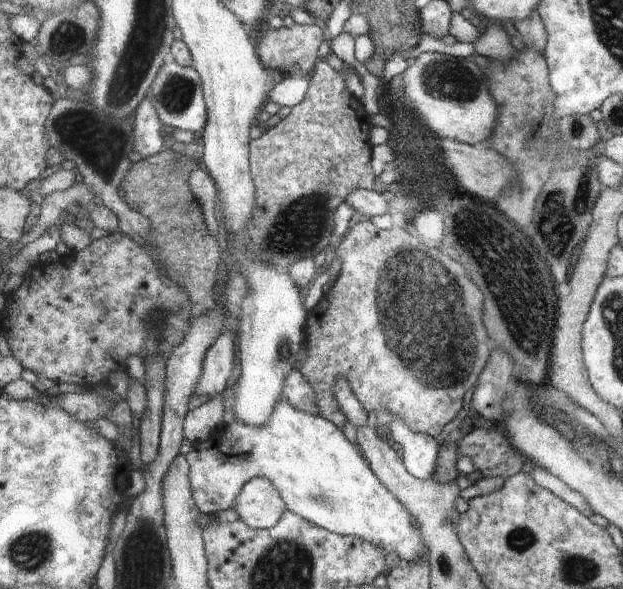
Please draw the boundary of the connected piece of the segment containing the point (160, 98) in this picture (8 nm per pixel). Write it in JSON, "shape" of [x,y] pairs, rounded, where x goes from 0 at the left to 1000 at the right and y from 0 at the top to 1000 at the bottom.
{"shape":[[[271,97],[257,115],[255,126],[246,134],[242,153],[236,163],[260,211],[281,219],[305,221],[321,229],[334,202],[327,171],[324,136],[319,124],[307,112],[295,114],[279,98]]]}

